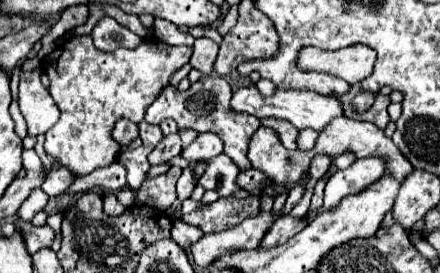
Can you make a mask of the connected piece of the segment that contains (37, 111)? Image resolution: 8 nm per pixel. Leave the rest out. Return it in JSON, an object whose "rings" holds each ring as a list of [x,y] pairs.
{"rings":[[[40,71],[20,75],[18,103],[32,137],[46,133],[60,119],[60,109],[56,107],[48,89],[42,85]]]}

